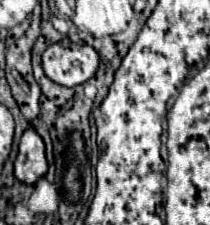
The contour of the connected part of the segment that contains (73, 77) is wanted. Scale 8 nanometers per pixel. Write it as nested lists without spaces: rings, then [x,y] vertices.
[[[63,38],[43,52],[45,74],[61,86],[85,84],[91,76],[95,76],[97,66],[99,54],[85,42],[77,44],[69,38]]]

